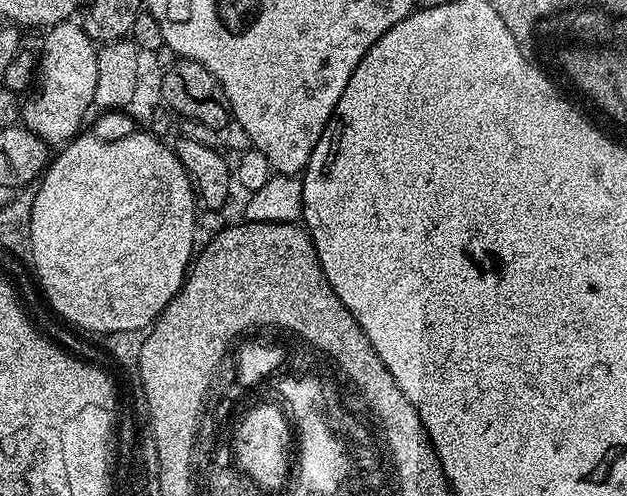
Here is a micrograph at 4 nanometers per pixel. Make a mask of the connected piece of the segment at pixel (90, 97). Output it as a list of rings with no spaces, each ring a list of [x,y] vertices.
[[[74,19],[49,26],[45,33],[46,42],[40,48],[36,78],[38,94],[23,104],[21,124],[31,129],[47,146],[62,147],[81,130],[78,128],[81,127],[86,112],[94,105],[99,46]]]

